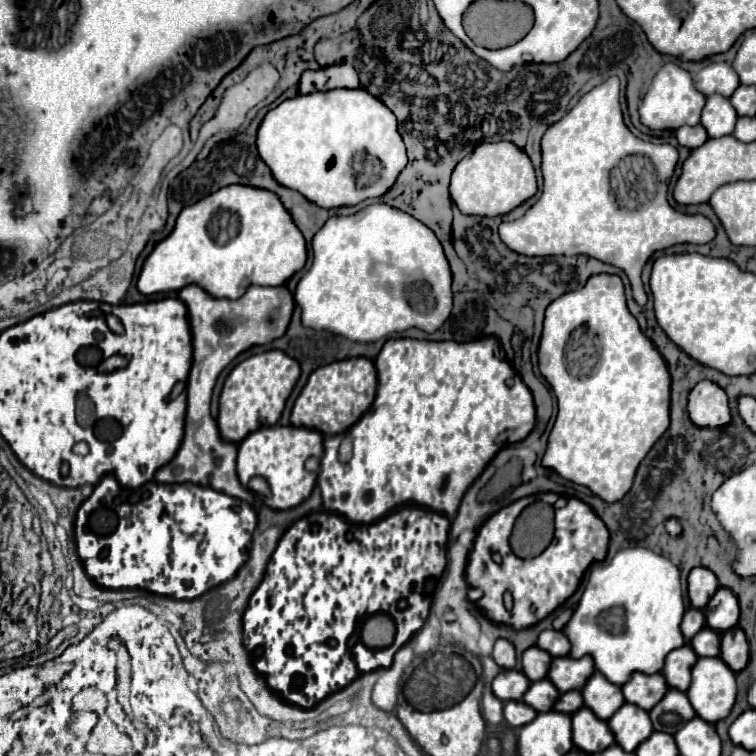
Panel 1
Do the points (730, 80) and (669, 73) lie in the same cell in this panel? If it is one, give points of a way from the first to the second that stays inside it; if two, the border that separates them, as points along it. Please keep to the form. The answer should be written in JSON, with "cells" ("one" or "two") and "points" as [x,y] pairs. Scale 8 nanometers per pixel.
{"cells":"two","points":[[693,74],[694,86],[698,89],[698,92],[701,92],[705,97],[707,97]]}

